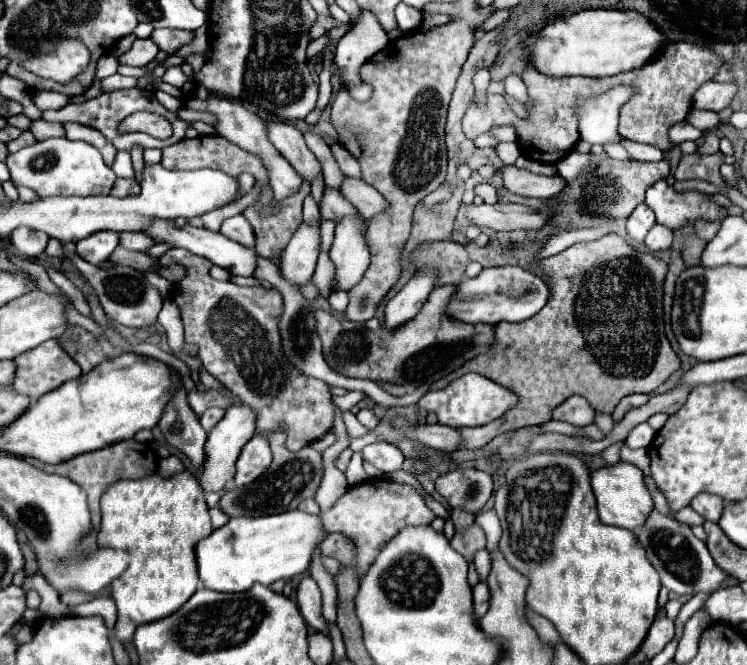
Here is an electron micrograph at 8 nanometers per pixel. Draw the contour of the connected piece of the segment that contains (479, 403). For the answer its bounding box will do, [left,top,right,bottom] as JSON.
[419,373,517,427]

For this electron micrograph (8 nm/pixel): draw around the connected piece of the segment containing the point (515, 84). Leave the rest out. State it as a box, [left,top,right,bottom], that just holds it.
[505,75,529,105]

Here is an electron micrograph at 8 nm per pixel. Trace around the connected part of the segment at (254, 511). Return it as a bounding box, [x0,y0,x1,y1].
[219,431,323,517]

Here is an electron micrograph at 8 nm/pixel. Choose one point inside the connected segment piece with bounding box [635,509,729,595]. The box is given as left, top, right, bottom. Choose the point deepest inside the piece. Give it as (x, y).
(683, 563)

